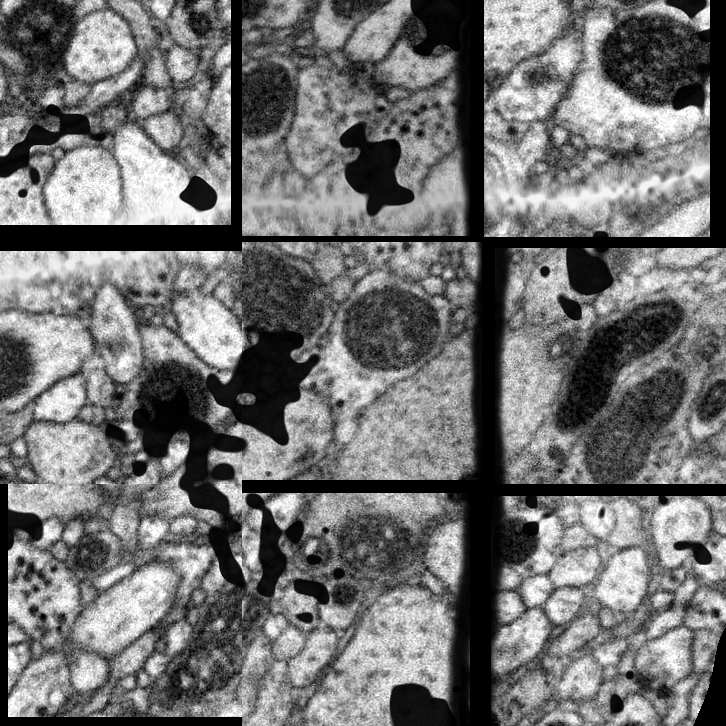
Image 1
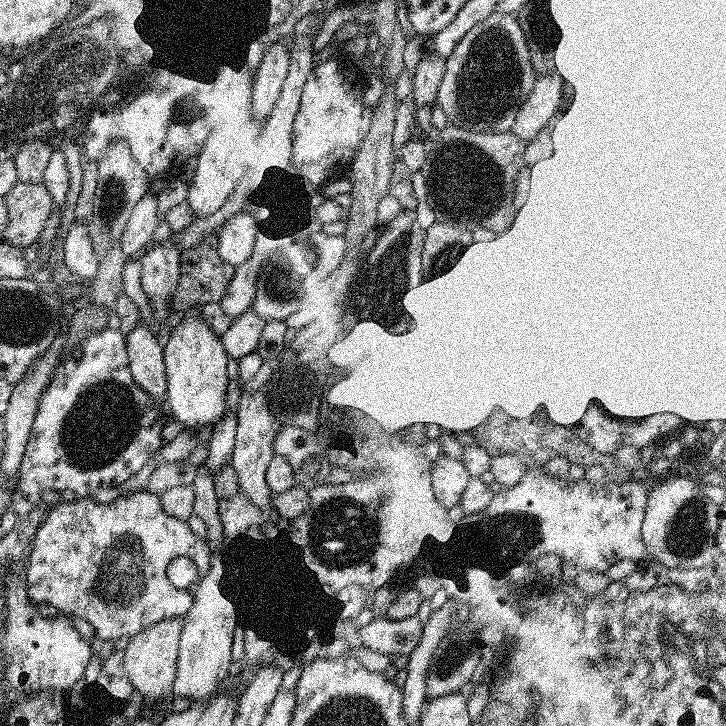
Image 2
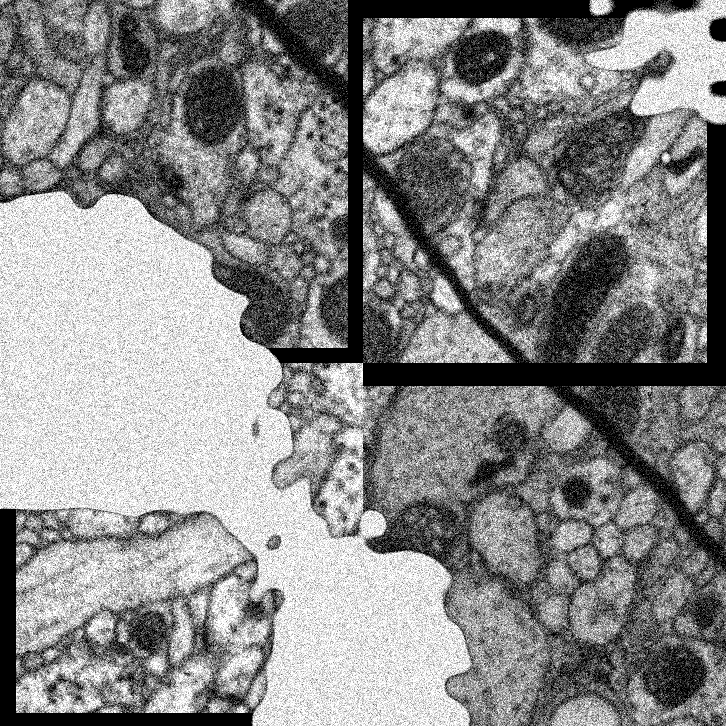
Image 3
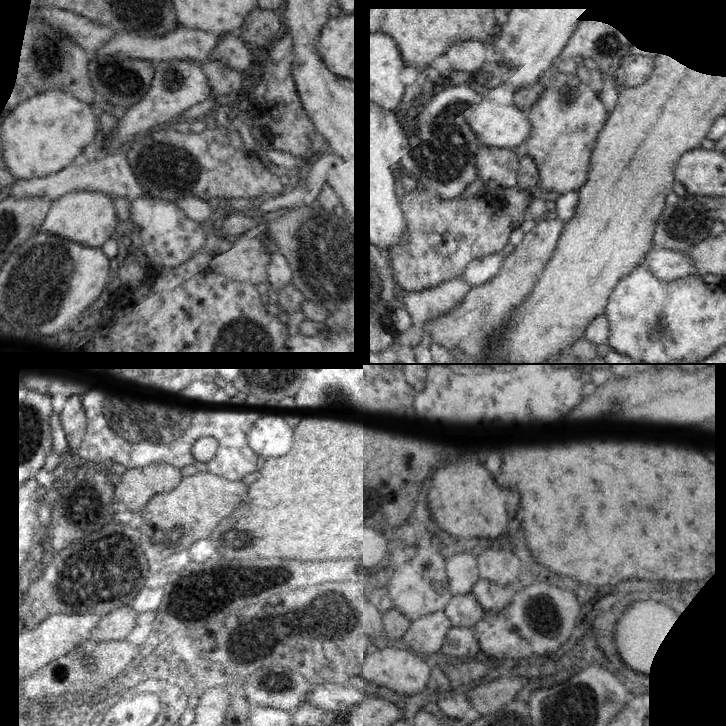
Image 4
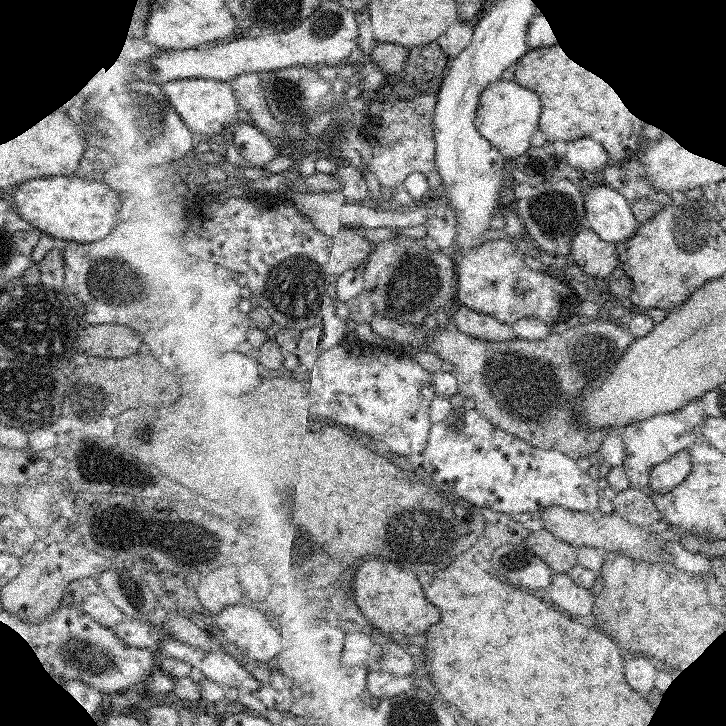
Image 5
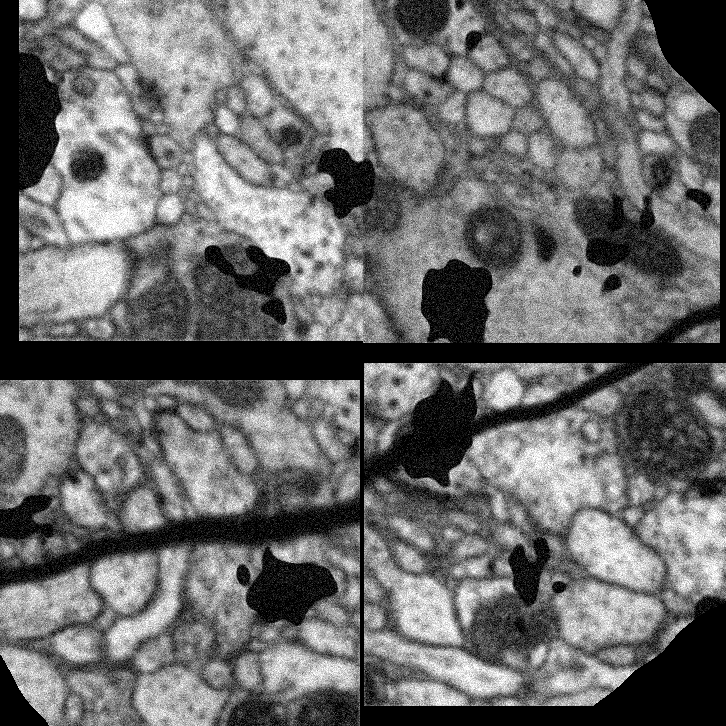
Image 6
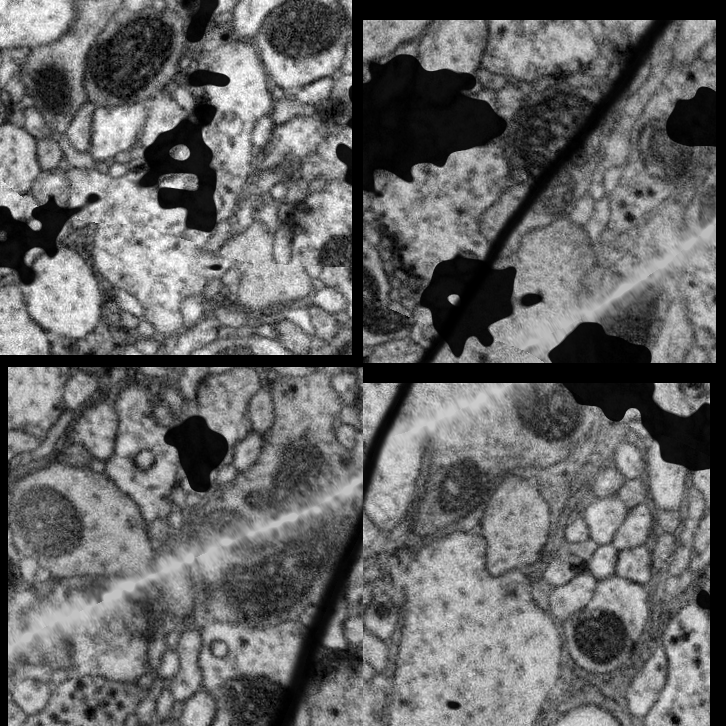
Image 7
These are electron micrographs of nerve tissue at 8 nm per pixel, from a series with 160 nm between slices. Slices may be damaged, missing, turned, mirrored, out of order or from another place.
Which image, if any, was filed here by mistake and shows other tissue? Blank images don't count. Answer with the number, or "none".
2

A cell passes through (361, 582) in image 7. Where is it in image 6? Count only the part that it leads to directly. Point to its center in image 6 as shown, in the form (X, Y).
(242, 158)

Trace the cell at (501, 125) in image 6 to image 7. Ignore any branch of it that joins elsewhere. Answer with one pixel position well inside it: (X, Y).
(604, 518)

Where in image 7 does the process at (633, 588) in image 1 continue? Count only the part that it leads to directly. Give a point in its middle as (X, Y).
(668, 477)

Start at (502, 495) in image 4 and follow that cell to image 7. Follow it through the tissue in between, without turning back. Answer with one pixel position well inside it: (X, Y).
(516, 523)

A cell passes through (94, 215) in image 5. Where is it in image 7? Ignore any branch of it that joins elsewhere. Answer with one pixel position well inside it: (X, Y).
(450, 51)

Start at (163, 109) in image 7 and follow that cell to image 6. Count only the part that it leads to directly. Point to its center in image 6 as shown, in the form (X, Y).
(322, 637)

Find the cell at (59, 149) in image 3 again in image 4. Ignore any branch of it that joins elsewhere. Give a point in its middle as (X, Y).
(183, 43)

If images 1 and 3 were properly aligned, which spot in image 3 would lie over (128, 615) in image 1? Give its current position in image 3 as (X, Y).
(202, 670)

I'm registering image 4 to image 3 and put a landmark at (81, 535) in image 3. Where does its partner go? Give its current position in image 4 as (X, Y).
(599, 130)

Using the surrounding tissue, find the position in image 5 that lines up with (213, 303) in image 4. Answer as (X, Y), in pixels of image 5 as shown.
(292, 230)

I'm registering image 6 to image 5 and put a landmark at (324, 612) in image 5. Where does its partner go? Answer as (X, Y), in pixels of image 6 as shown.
(465, 157)

